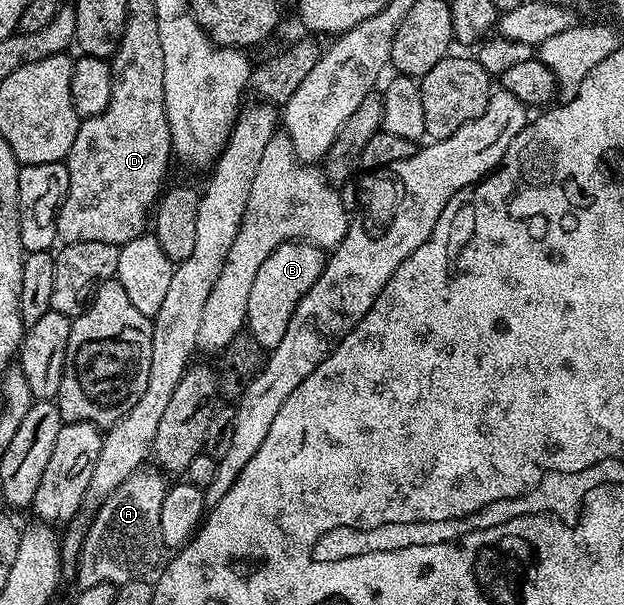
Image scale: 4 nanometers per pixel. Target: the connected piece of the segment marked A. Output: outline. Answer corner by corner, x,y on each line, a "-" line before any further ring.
144,467
132,473
122,487
114,490
105,501
99,502
100,514
93,519
88,534
83,534
80,553
74,562
80,589
98,587
98,583
119,587
127,581
147,578
148,572
156,564
161,564
160,556
166,553
166,546
162,539
160,515
169,482
163,472
149,469

